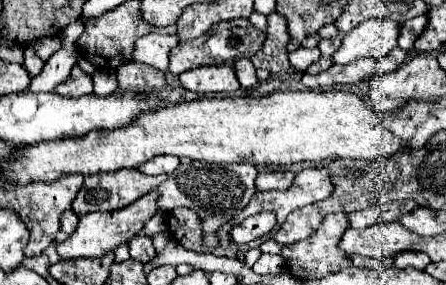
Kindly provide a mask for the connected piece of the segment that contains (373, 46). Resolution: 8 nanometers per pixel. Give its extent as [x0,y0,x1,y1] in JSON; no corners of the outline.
[334,18,400,64]

